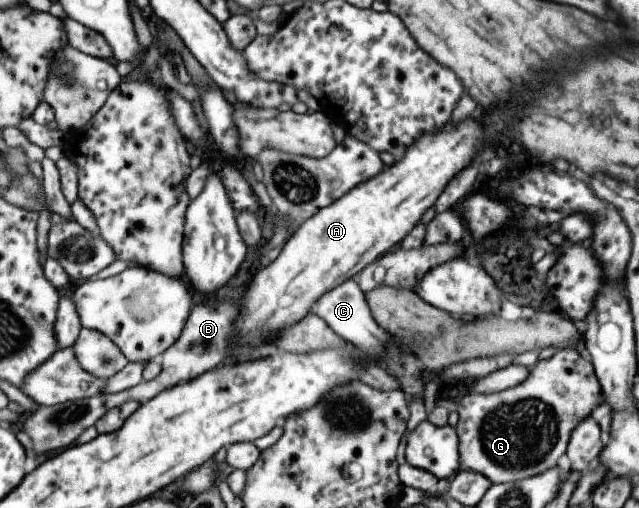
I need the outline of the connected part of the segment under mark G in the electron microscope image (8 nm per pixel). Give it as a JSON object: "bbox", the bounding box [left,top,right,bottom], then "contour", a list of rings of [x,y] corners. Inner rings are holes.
{"bbox":[451,348,600,484],"contour":[[[564,348],[546,361],[537,361],[529,367],[526,379],[498,393],[480,393],[464,388],[451,399],[459,416],[454,427],[458,438],[459,470],[470,470],[483,475],[491,484],[505,484],[531,478],[552,469],[557,459],[565,454],[571,431],[586,416],[593,405],[598,405],[600,386],[591,363],[578,349]]]}

